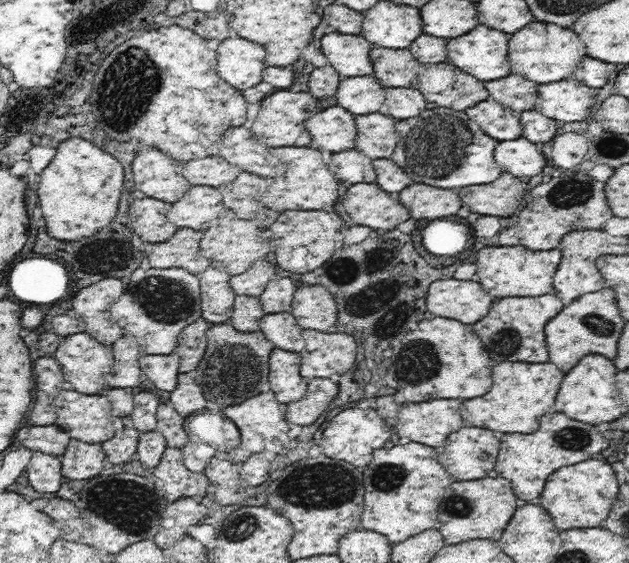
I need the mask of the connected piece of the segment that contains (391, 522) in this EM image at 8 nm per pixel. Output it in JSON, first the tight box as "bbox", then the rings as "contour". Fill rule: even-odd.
{"bbox":[361,442,453,545],"contour":[[[410,442],[376,449],[372,458],[372,464],[364,468],[366,486],[361,527],[383,534],[392,545],[430,528],[438,529],[438,506],[453,481],[450,482],[450,474],[440,466],[436,450]]]}

